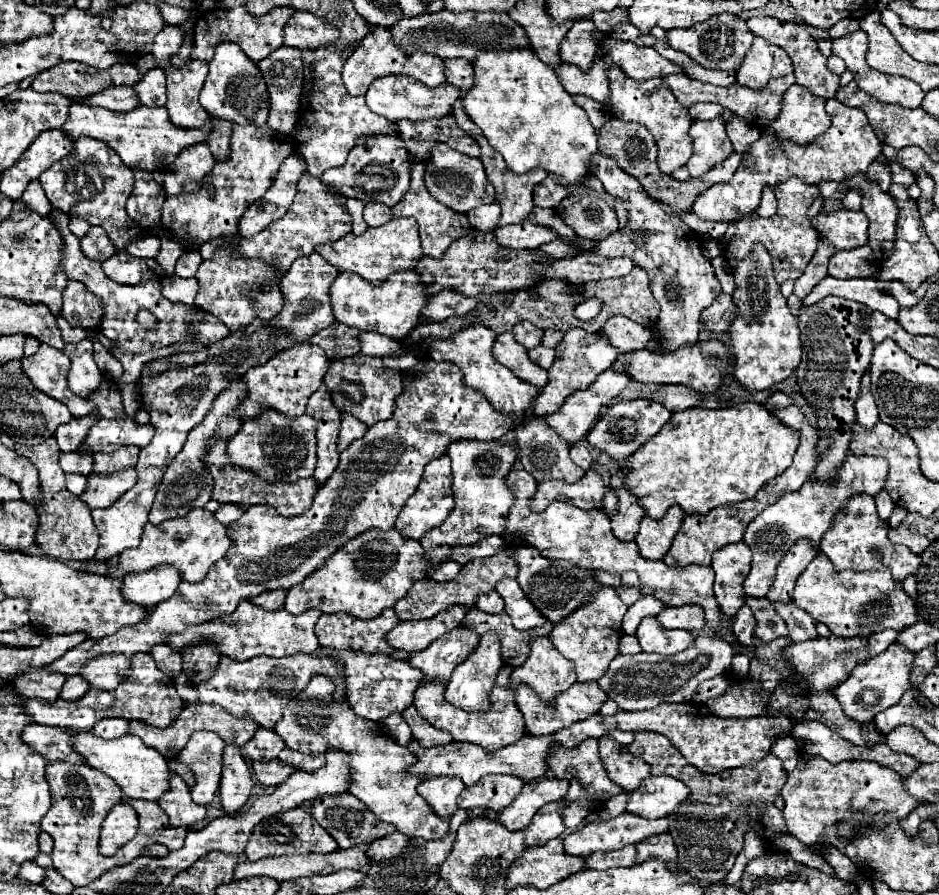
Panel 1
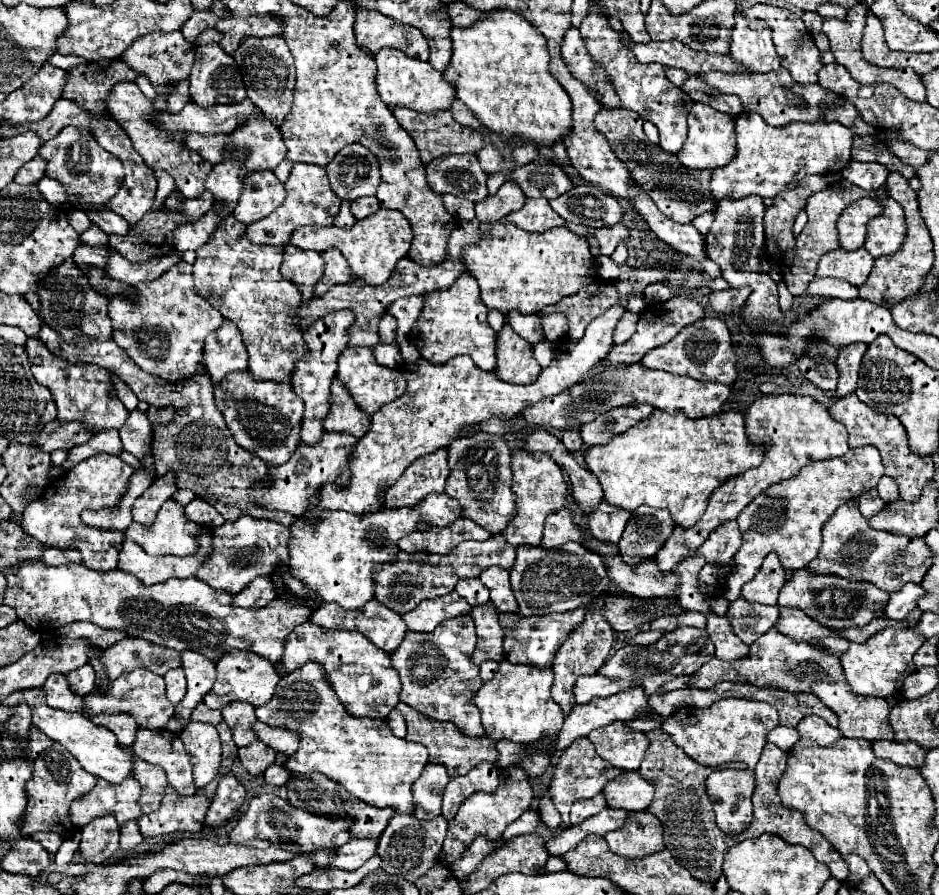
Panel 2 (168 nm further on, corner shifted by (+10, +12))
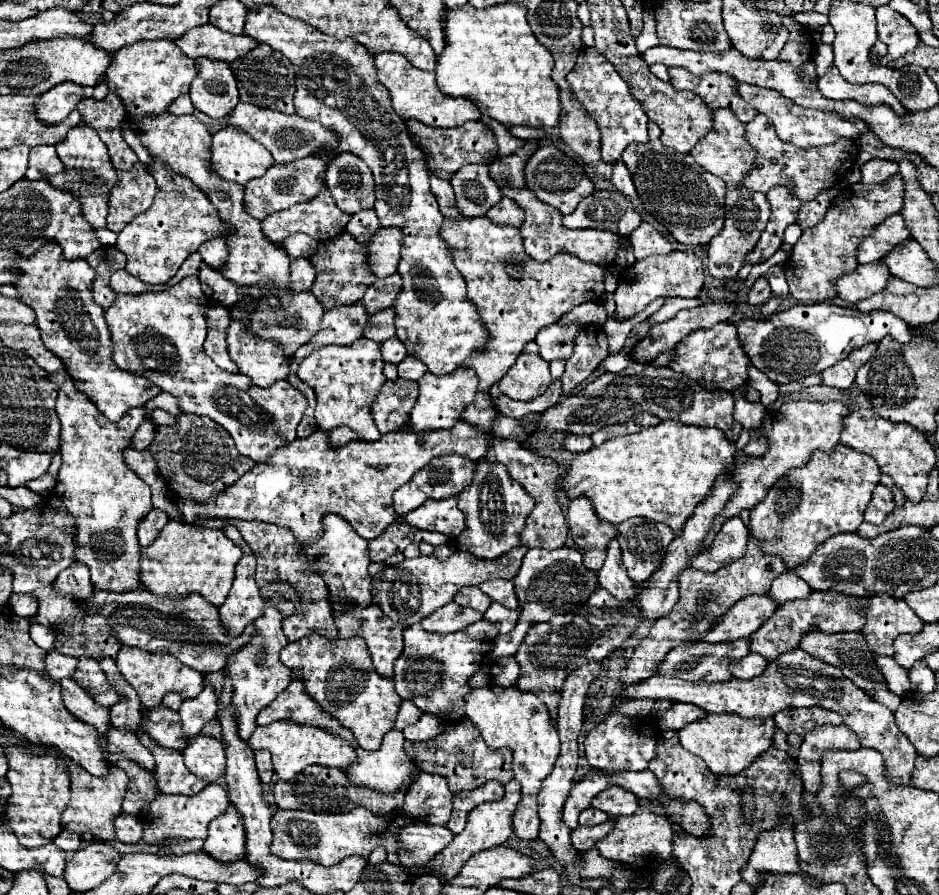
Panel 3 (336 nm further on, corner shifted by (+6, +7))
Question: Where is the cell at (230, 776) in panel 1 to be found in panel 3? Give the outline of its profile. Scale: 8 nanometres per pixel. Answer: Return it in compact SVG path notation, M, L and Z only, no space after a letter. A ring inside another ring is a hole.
M229 805L227 813L211 821L203 851L207 851L213 859L223 859L223 863L233 863L235 859L245 857L243 821L233 805Z

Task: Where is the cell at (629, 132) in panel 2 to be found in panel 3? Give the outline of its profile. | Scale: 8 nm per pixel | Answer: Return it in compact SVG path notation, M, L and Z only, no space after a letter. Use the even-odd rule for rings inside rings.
M659 139L645 145L631 145L623 151L623 163L631 171L643 209L659 221L679 243L705 247L725 223L725 183L703 171L691 155L666 151Z

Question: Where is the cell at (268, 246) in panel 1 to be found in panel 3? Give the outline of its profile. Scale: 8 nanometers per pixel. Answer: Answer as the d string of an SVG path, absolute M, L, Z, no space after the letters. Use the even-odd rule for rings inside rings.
M327 187L321 189L321 193L307 201L307 203L299 203L299 205L293 205L285 211L279 211L275 215L269 215L267 219L261 221L261 227L263 227L263 235L271 241L271 243L281 243L287 235L291 233L305 233L317 241L327 241L327 239L333 239L335 235L341 235L345 231L345 225L351 217L343 211L339 211L339 207L335 205L333 197L329 195Z

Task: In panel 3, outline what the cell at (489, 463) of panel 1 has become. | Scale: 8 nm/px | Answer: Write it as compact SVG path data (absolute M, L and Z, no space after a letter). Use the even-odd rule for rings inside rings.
M485 459L477 461L473 483L465 487L457 499L459 509L465 513L465 529L457 537L457 551L467 551L479 559L497 559L521 545L519 535L535 507L535 501L515 479L511 479L501 463L487 463Z

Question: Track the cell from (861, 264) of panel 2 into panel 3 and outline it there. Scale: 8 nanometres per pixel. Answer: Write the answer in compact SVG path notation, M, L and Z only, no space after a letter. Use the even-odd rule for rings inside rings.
M881 261L867 263L867 265L859 265L855 271L847 273L847 275L843 275L835 283L835 289L843 301L855 305L855 303L869 299L871 295L883 291L889 277L891 277L891 273L889 273L887 265L883 265Z

